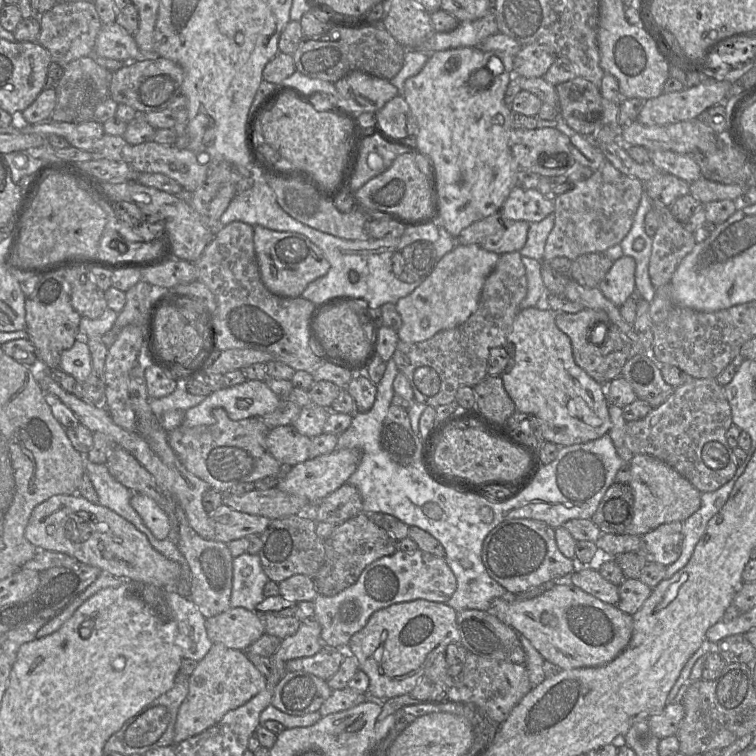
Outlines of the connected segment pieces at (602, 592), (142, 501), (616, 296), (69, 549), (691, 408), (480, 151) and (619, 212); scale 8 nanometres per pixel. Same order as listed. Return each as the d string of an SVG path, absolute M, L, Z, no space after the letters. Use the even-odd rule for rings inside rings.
M589 566L574 570L570 574L570 582L605 603L617 605L619 602L618 586L603 578L599 571Z
M133 493L130 504L155 538L158 540L168 538L171 530L169 518L153 499L143 494Z
M630 256L615 260L598 288L614 305L620 307L629 297L636 294L636 261Z
M78 494L55 495L37 505L26 526L25 537L38 550L67 554L79 563L95 566L102 573L126 578L133 583L177 592L177 587L184 580L189 584L190 593L191 574L187 564L182 566L166 558L132 523Z
M693 378L675 388L673 394L661 405L640 420L626 424L625 441L633 454L653 456L685 477L700 492L712 492L733 478L737 471L733 449L727 442L726 432L733 425L730 404L721 386L715 378Z
M462 47L462 48L454 48L444 51L437 51L430 54L426 64L417 75L412 76L405 81L404 99L408 103L410 110L417 122L417 137L416 137L417 145L413 145L413 147L417 151L424 154L431 162L433 167L433 175L435 180L435 195L437 199L436 224L438 226L443 226L453 238L457 238L461 233L461 231L466 227L468 227L469 225L471 225L472 223L482 220L494 213L497 213L500 210L503 203L505 202L505 200L507 199L511 190L515 186L517 186L517 173L519 171L519 166L517 165L508 145L511 132L515 129L512 128L512 119L511 119L512 110L504 102L504 95L506 89L508 87L510 80L514 76L513 74L514 57L515 56L508 55L501 51L483 52L477 49L476 47ZM492 56L498 57L498 59L502 62L503 64L502 73L493 77L493 80L489 87L483 90L473 90L468 85L468 80L470 75L481 68L486 68L487 62Z
M605 161L587 180L572 182L572 188L554 199L555 222L548 235L542 262L556 257L575 260L591 252L605 252L629 232L636 214L643 182L617 170Z

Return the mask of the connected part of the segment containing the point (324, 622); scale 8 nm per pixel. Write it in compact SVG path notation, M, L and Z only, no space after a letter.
M398 549L393 555L369 564L357 582L339 594L332 597L318 594L313 601L313 618L321 626L321 640L324 646L346 650L350 638L366 625L375 611L417 599L447 603L456 588L457 579L445 558L419 549L414 552Z

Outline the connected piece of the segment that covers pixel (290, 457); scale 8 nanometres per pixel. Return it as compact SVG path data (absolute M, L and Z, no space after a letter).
M293 425L270 429L266 438L269 453L283 467L293 467L310 459L311 442L311 438L299 433Z

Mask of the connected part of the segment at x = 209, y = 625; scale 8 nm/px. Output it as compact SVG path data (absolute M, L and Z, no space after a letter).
M243 607L229 608L205 622L209 639L226 647L245 651L265 633L263 619Z

